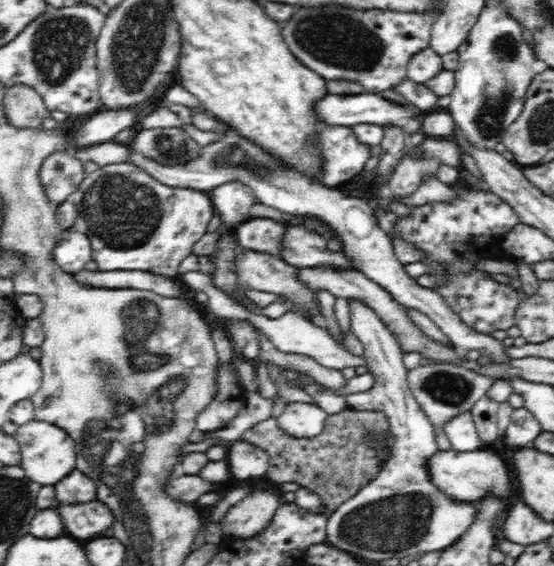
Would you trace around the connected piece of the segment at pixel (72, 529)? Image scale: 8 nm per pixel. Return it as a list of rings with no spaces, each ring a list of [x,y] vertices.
[[[56,501],[54,509],[59,512],[67,529],[66,534],[71,537],[79,537],[79,539],[100,537],[101,531],[113,525],[113,511],[101,501],[75,503],[71,507],[61,507]]]

